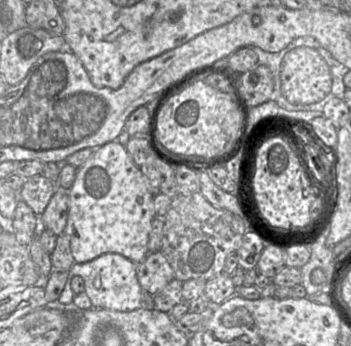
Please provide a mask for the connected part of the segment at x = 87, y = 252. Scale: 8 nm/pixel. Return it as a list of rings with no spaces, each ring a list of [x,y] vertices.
[[[115,140],[108,142],[96,149],[94,154],[81,167],[77,167],[75,180],[68,190],[68,218],[64,230],[64,235],[68,236],[70,239],[71,253],[73,255],[75,263],[89,262],[106,253],[121,254],[134,263],[140,263],[149,254],[149,234],[152,228],[152,221],[156,217],[153,199],[154,196],[150,191],[150,184],[148,179],[135,165],[123,144]]]

